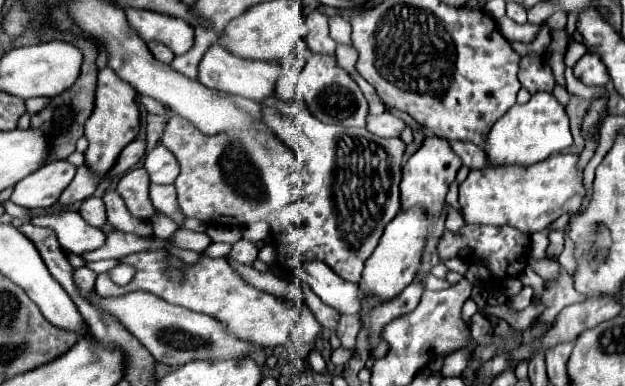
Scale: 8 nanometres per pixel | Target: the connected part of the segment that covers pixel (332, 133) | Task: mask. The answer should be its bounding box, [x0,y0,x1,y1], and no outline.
[262,96,406,282]

